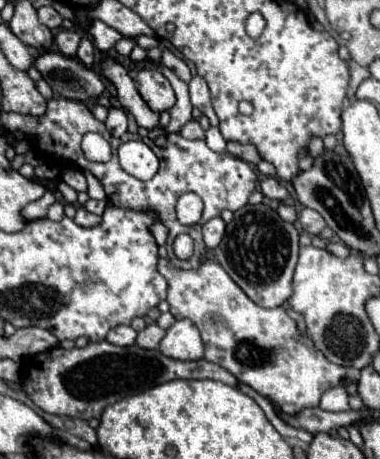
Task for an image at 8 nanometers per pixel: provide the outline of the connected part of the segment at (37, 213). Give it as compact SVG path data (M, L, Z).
M45 192L45 196L37 202L31 202L27 204L23 210L21 210L21 216L25 220L39 220L39 218L45 218L47 216L47 208L55 202L55 196L53 192Z

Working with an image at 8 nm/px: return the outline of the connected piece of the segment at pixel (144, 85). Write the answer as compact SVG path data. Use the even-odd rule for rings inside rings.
M143 68L137 74L137 90L153 112L169 110L175 104L175 94L169 80L153 68Z

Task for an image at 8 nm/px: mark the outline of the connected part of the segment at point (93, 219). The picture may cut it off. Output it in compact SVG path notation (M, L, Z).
M81 206L81 208L77 208L77 216L75 216L75 222L77 222L79 226L85 226L85 228L93 228L93 226L97 226L97 224L101 222L101 216L97 216L97 214L91 214L91 212L87 212L87 210Z

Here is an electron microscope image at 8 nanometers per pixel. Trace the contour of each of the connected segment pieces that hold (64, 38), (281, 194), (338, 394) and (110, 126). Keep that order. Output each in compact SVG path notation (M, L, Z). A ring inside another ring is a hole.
M59 30L55 34L55 46L57 46L57 50L61 54L67 54L67 56L75 56L79 40L81 40L81 32L77 32L77 30Z
M273 176L261 180L261 192L263 192L267 198L279 200L279 202L287 196L287 188L285 188L277 178L273 178Z
M333 386L329 388L323 396L321 396L321 404L323 410L327 412L347 412L349 404L347 404L347 390L343 386Z
M111 108L111 110L109 110L109 116L107 116L107 120L105 120L105 126L107 126L107 130L109 130L115 138L123 136L123 134L127 132L127 114L125 114L125 110L121 110L121 108Z

